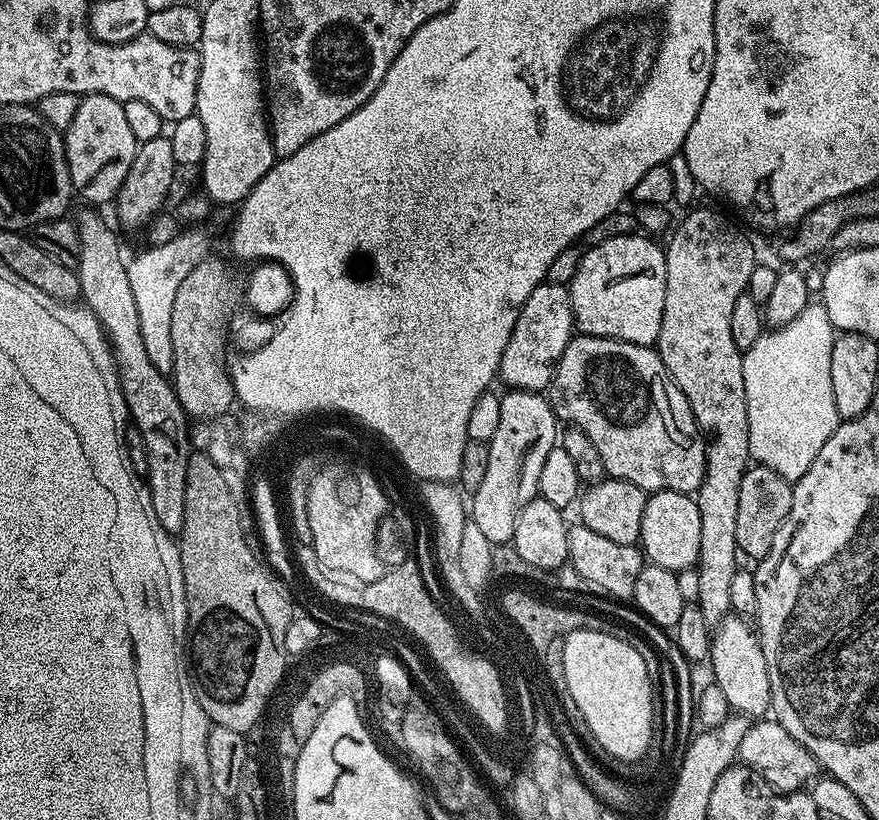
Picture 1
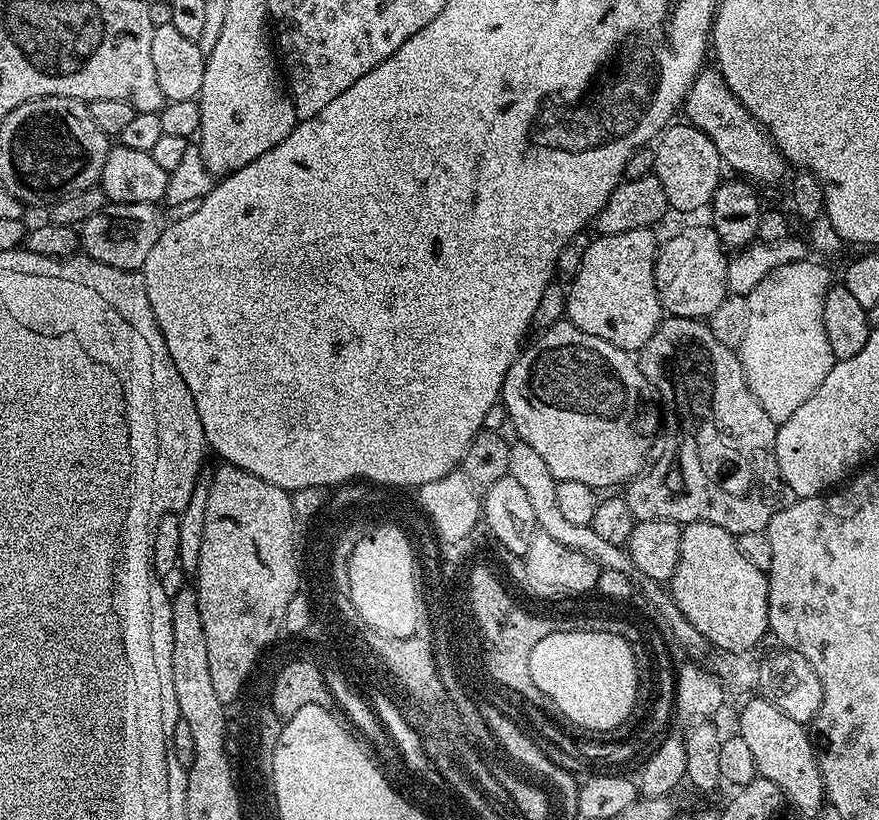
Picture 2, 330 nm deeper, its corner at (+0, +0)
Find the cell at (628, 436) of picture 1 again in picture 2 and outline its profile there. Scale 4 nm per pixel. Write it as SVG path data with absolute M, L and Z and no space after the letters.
M571 322L552 324L539 335L516 357L504 379L502 408L504 404L520 435L517 437L543 458L550 474L554 474L558 482L586 482L586 486L597 490L616 490L627 485L628 481L641 475L645 467L644 448L632 429L640 395L646 389L637 357L594 334L578 330L578 326Z

